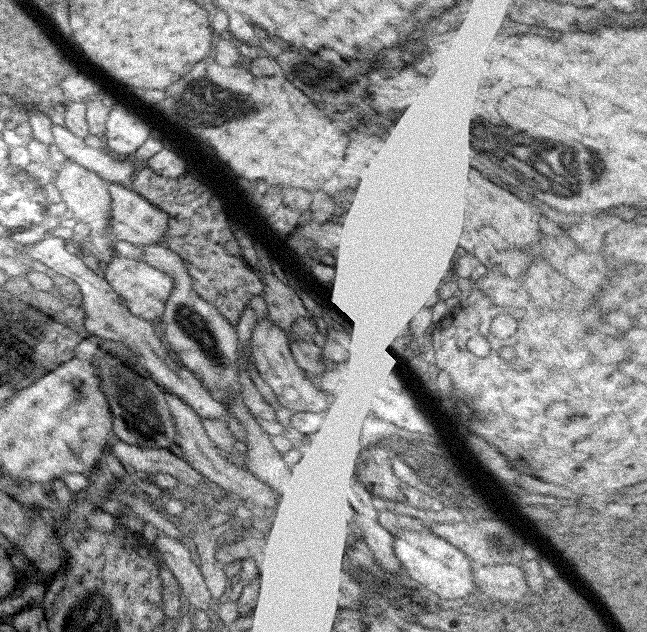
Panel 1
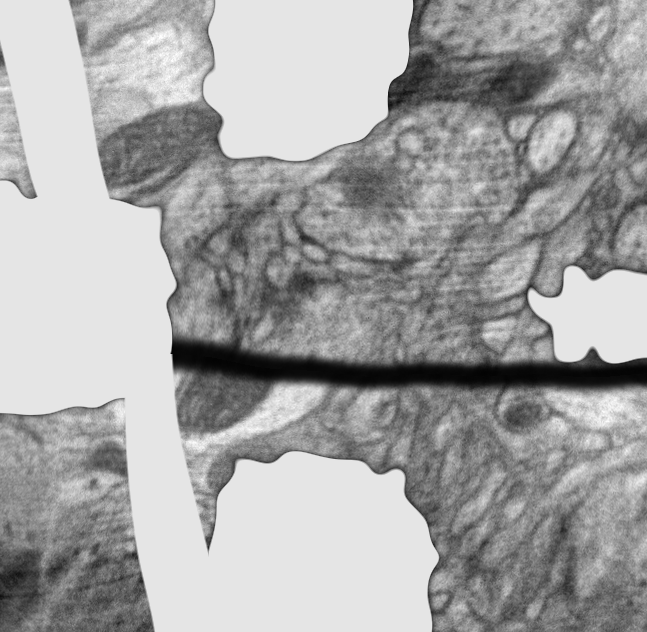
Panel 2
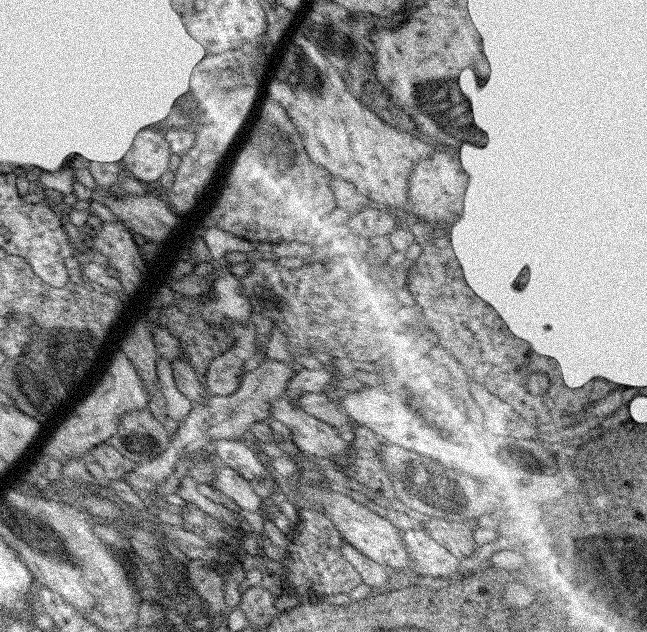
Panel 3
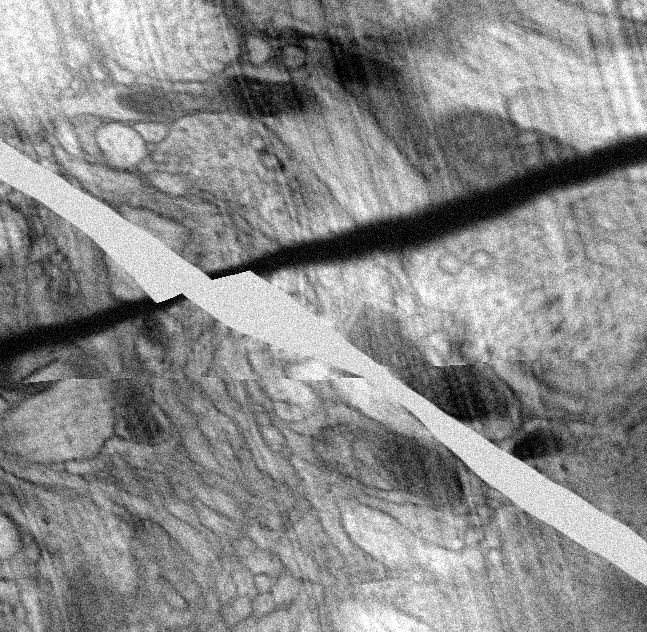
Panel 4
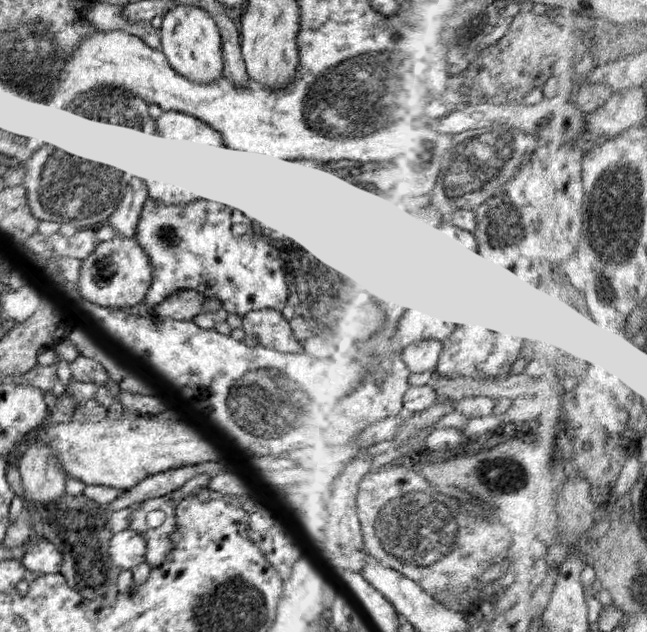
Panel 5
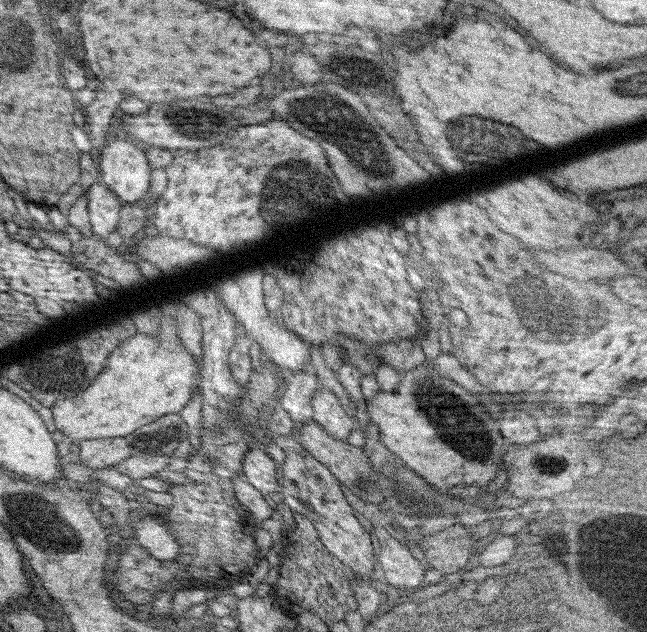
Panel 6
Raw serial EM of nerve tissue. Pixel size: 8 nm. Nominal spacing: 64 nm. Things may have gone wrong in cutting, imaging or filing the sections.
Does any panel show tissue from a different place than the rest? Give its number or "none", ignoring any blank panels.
5

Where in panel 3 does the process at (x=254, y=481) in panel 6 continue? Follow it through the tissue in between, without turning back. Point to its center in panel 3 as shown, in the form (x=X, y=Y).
(x=235, y=455)

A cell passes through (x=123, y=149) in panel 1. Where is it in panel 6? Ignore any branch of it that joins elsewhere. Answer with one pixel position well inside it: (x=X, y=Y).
(x=125, y=167)

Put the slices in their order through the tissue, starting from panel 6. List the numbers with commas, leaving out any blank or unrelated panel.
6, 3, 2, 4, 1

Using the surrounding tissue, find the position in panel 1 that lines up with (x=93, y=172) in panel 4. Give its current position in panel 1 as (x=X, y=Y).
(x=96, y=158)

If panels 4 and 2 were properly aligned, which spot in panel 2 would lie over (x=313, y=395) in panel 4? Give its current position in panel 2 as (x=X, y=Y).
(x=358, y=396)

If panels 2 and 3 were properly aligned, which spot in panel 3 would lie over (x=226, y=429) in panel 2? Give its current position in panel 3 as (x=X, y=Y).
(x=447, y=442)

